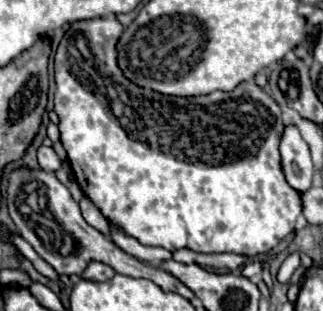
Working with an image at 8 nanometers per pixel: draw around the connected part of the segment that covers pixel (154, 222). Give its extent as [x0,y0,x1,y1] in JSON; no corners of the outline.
[54,17,302,259]

